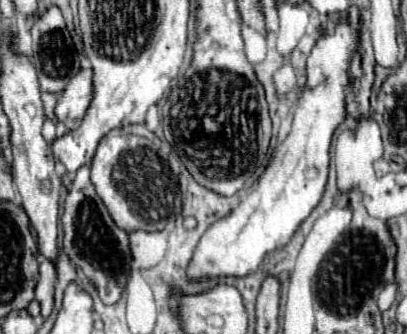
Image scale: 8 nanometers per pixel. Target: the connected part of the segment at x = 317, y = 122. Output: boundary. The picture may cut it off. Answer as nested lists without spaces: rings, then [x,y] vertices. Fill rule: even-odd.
[[[347,20],[339,22],[333,34],[317,40],[307,58],[307,84],[295,106],[291,132],[279,146],[275,160],[259,178],[255,192],[229,216],[217,220],[199,240],[189,264],[191,278],[247,276],[255,272],[265,254],[285,246],[297,226],[317,206],[327,182],[331,136],[345,120],[349,64],[355,50],[355,30]]]

